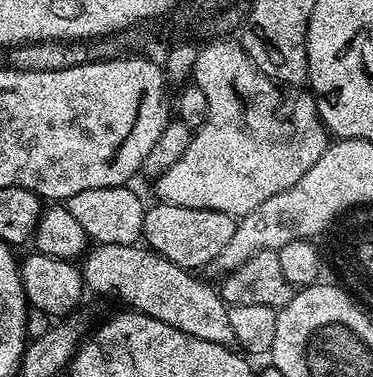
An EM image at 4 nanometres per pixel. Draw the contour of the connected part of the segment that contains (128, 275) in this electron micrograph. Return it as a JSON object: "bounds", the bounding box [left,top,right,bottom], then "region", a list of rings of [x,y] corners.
{"bounds":[81,244,236,348],"region":[[[95,244],[88,249],[81,262],[83,284],[88,291],[95,294],[116,294],[130,309],[148,314],[153,320],[161,320],[189,336],[197,336],[197,340],[209,340],[209,344],[221,344],[231,348],[236,345],[233,327],[229,325],[229,312],[223,298],[214,285],[202,282],[192,271],[182,270],[167,258],[156,254],[154,250],[143,244],[122,246],[121,244]]]}

